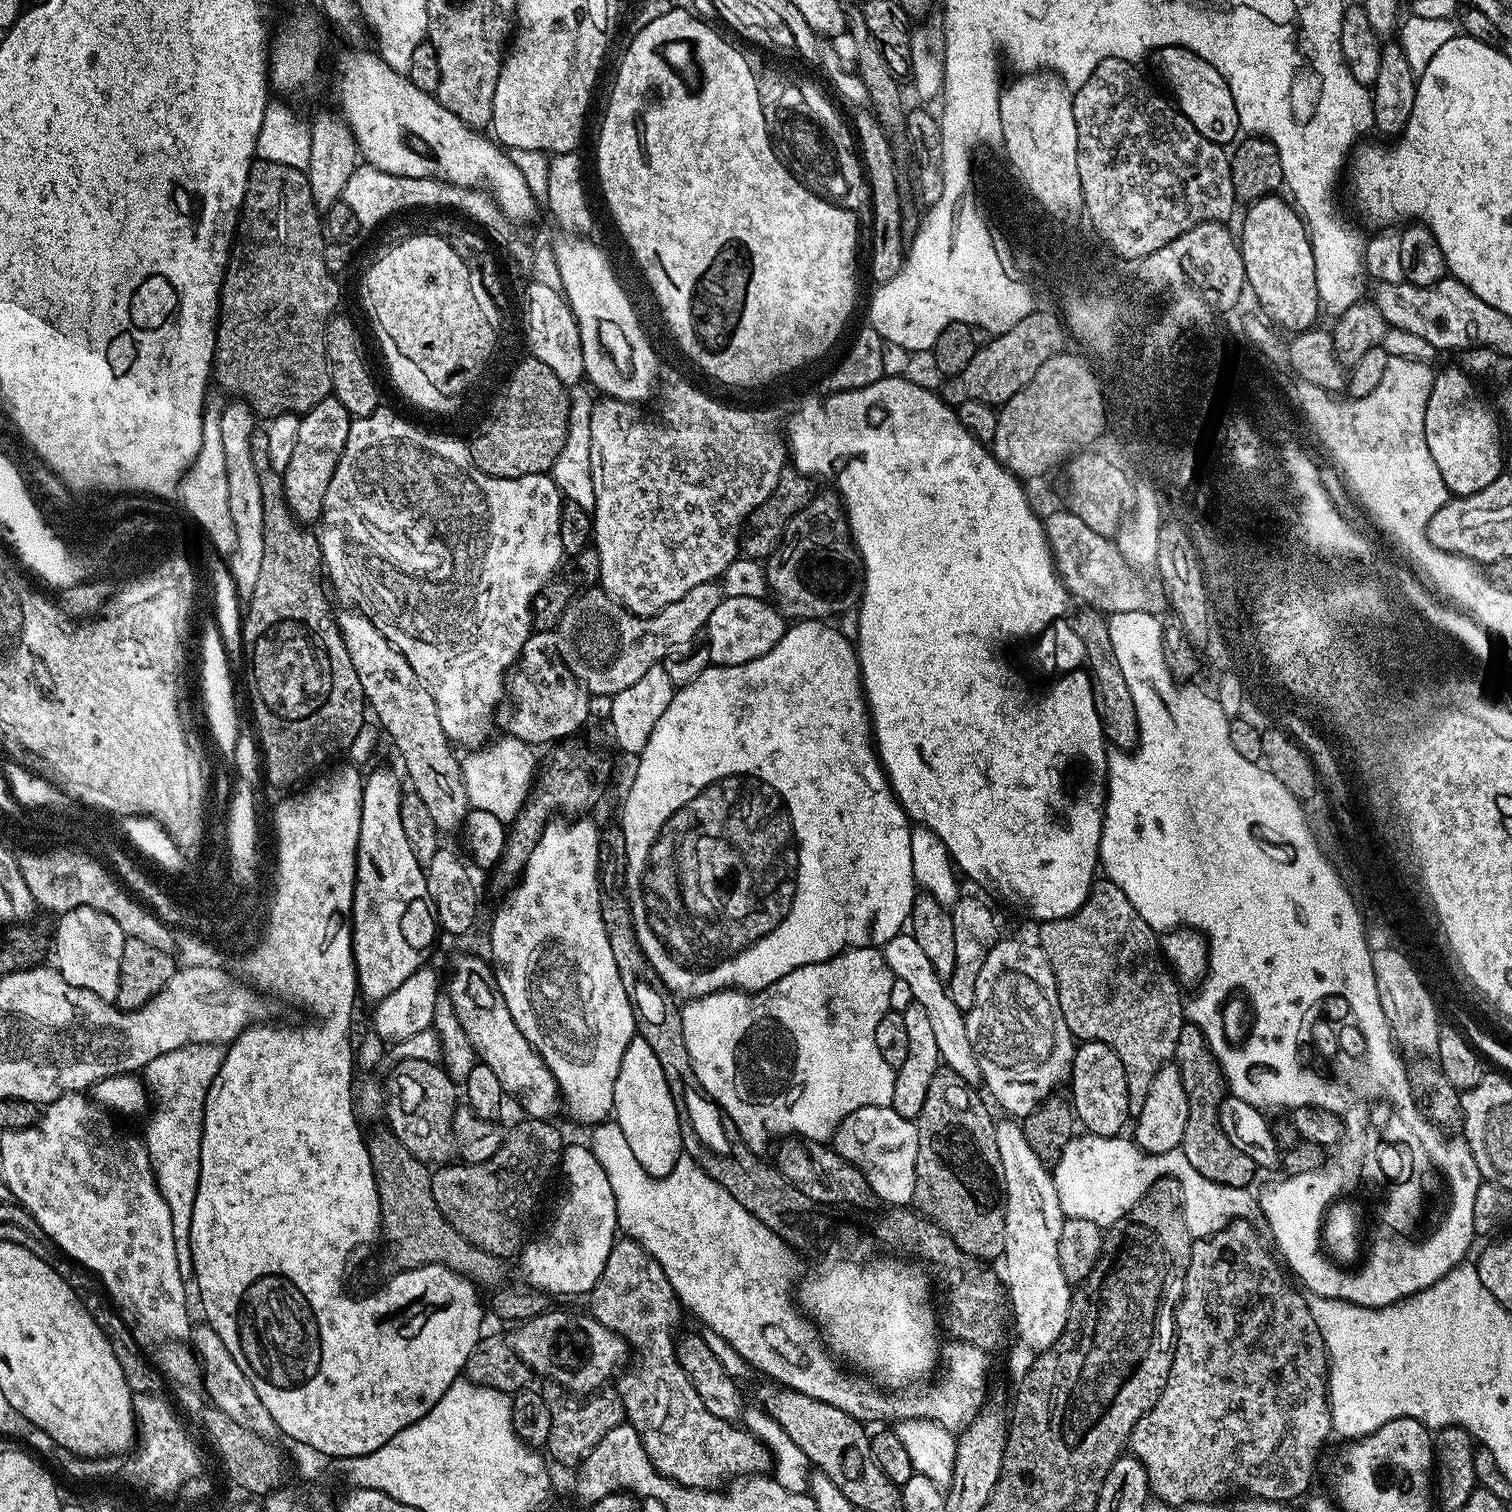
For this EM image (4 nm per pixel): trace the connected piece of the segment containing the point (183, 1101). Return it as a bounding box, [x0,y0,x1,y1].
[142,1044,221,1286]

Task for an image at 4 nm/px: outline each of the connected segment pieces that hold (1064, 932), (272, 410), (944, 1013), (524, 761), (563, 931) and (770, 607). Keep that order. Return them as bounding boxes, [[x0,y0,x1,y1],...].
[[1038,878,1186,1114],[212,159,340,418],[882,934,981,1086],[460,734,538,826],[491,818,637,1126],[706,596,786,666]]

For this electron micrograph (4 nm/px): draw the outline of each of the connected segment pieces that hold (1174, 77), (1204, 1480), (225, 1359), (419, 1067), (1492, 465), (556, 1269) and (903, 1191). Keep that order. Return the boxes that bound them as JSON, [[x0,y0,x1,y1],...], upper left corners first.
[[1159,46,1241,146],[1131,1220,1333,1504],[190,1322,278,1438],[382,1060,458,1166],[1426,367,1505,498],[518,1143,618,1298],[830,1106,918,1206]]

